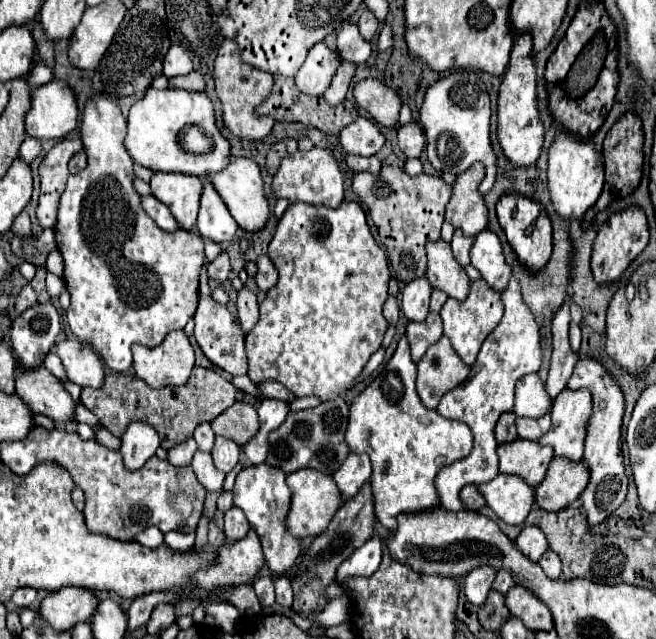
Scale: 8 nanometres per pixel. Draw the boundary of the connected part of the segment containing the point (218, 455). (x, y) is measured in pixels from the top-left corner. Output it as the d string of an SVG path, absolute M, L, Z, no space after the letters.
M217 437L215 439L215 445L213 445L213 463L219 471L223 473L229 473L237 463L239 463L239 455L241 455L241 449L235 441L231 439L225 439L225 437Z

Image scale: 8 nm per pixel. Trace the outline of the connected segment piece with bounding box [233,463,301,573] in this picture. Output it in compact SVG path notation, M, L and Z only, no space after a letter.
M263 463L263 465L255 465L255 467L245 467L237 475L237 481L233 487L233 503L245 511L251 527L255 527L255 531L259 533L259 537L263 541L261 545L263 545L265 561L273 573L289 571L295 565L297 555L301 553L299 541L295 537L291 537L283 527L283 519L289 511L289 501L291 501L291 491L285 483L283 471Z

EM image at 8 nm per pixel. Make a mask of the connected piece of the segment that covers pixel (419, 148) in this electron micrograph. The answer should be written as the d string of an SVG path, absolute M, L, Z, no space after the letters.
M411 121L407 125L399 127L399 147L409 159L419 159L425 149L425 135L419 127L419 123Z

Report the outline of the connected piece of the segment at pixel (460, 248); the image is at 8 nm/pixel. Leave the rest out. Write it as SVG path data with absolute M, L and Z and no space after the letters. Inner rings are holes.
M455 229L451 249L453 249L455 261L459 261L459 265L463 265L463 267L469 265L469 249L471 249L471 245L473 245L473 239L465 237L459 229Z

